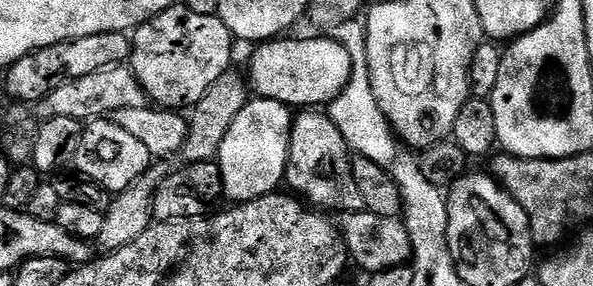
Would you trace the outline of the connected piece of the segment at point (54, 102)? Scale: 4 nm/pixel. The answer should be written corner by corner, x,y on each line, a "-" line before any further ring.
123,63
104,67
100,71
92,71
92,75
84,75
84,79
72,79
56,87
56,91
44,95
44,99
37,102
36,113
42,121
76,119
85,123
95,119
109,118
125,109
145,109
147,105
148,98
142,89
142,84
136,79
129,64

